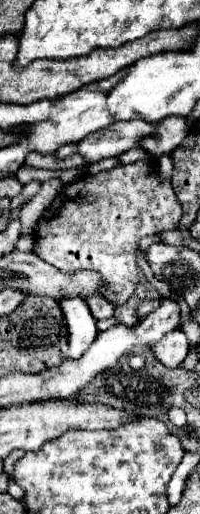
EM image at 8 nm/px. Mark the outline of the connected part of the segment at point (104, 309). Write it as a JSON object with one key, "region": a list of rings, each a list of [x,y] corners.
{"region":[[[90,295],[86,299],[86,305],[88,305],[90,313],[94,313],[94,319],[108,319],[114,313],[114,307],[106,299],[102,299],[100,295],[96,295],[96,297]]]}

